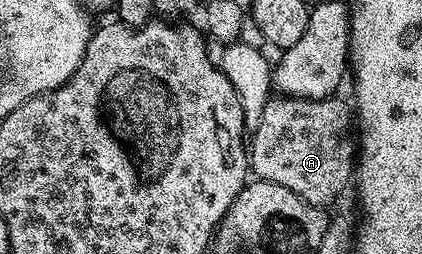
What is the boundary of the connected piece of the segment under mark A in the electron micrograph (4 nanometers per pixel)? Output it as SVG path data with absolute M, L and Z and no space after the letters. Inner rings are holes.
M276 95L267 101L264 106L264 113L261 115L259 127L252 131L249 136L249 168L252 173L260 180L268 180L269 182L277 182L277 186L285 186L285 190L293 190L293 194L297 194L297 198L301 198L305 202L309 202L314 208L326 209L327 204L331 204L343 191L347 188L347 183L352 183L353 173L357 168L357 136L353 131L353 112L347 104L340 98L328 98L326 100L306 100L305 98L297 98L296 96Z

